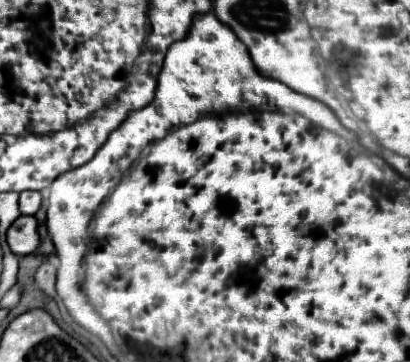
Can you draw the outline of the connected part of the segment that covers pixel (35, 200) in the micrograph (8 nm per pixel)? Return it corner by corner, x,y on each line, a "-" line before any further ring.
22,191
20,193
20,213
22,215
34,215
40,209
42,197
34,191

